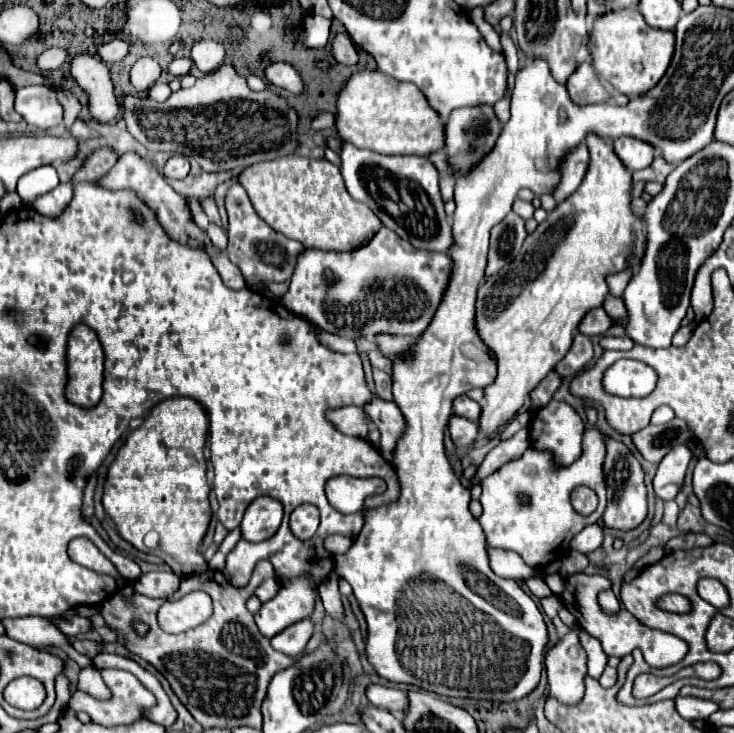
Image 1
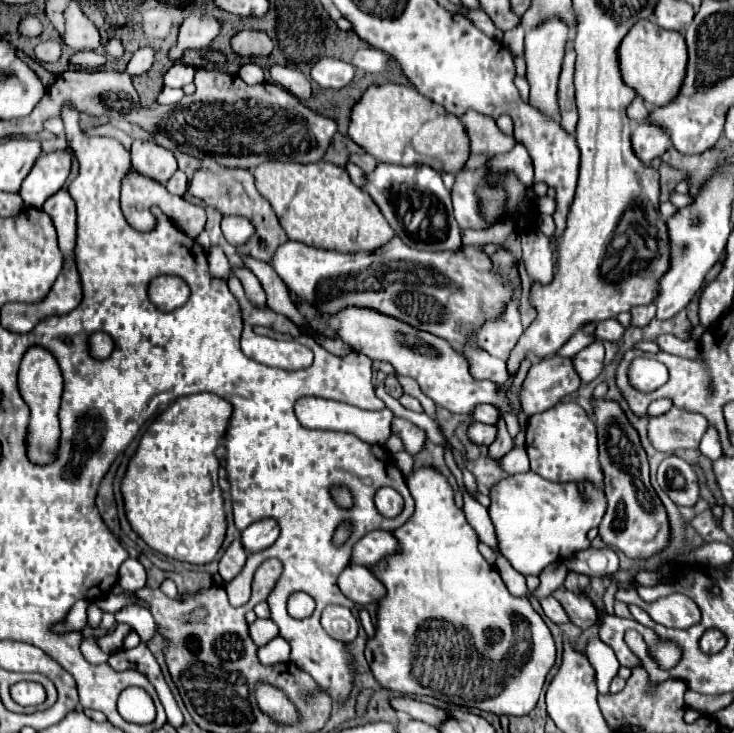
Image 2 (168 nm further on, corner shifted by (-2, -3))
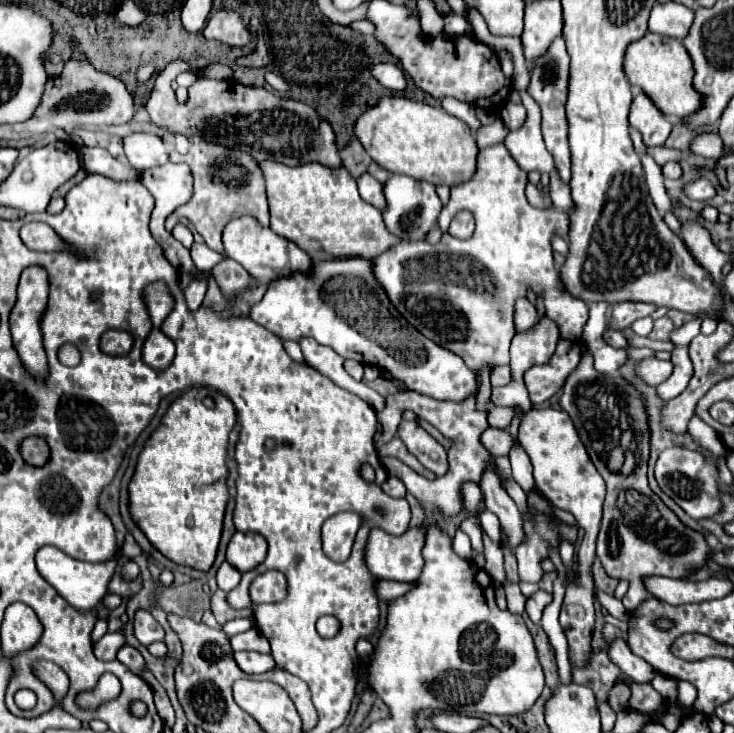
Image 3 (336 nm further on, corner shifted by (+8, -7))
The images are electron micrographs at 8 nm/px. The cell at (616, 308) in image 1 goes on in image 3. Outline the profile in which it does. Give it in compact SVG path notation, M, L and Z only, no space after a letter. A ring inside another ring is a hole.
M634 302L614 304L614 306L612 306L610 326L612 326L614 330L624 330L624 328L632 326L638 318L650 316L654 310L656 310L656 306L652 306L652 304L634 304Z

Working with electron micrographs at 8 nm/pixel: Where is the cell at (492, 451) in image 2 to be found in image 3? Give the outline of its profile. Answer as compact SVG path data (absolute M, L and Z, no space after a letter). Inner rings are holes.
M488 470L488 474L484 474L484 478L480 478L480 490L486 502L486 508L492 510L498 518L500 524L508 536L508 544L502 548L504 550L504 560L506 560L506 574L510 582L518 582L518 574L516 574L516 558L512 556L512 550L524 540L524 532L522 532L522 518L518 512L518 506L514 504L514 500L508 496L508 492L504 490L500 478L496 476L494 470Z

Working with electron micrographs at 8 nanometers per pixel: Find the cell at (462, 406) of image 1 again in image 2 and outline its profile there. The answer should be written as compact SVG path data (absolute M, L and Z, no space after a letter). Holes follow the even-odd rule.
M486 404L486 406L478 406L478 410L474 410L472 418L478 422L484 422L484 424L496 424L500 418L500 412L496 410L496 406Z

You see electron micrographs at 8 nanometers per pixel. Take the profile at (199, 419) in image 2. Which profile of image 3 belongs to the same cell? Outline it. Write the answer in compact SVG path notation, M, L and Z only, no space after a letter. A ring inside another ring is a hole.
M192 388L176 398L166 414L162 416L160 426L146 440L134 476L128 484L128 510L136 526L144 532L150 544L162 552L168 560L206 572L216 558L224 510L228 502L228 468L226 468L226 444L228 434L236 422L234 404L220 392L208 388Z

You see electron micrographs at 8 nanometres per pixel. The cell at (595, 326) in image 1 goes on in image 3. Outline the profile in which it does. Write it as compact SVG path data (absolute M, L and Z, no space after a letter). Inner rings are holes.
M606 330L604 340L614 348L626 348L628 346L628 342L626 342L626 338L624 338L624 334L620 330Z

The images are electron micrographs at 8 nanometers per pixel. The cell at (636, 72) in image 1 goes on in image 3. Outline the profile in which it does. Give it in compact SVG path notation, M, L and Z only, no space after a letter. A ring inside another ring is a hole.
M648 32L644 38L630 42L624 56L624 72L630 84L638 86L668 118L686 118L700 108L700 94L692 88L692 60L676 38Z

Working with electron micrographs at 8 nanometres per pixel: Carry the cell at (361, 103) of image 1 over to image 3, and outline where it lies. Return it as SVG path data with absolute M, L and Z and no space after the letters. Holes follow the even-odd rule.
M404 96L380 98L376 106L358 116L354 134L364 150L368 150L368 156L392 174L406 174L418 180L434 182L436 186L454 186L468 180L476 170L478 146L470 128L444 110L408 100Z

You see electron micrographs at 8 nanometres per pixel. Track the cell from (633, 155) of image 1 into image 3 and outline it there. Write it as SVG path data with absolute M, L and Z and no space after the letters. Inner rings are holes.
M638 94L630 108L630 124L642 134L644 146L662 146L672 130L672 122L660 114L646 94Z

